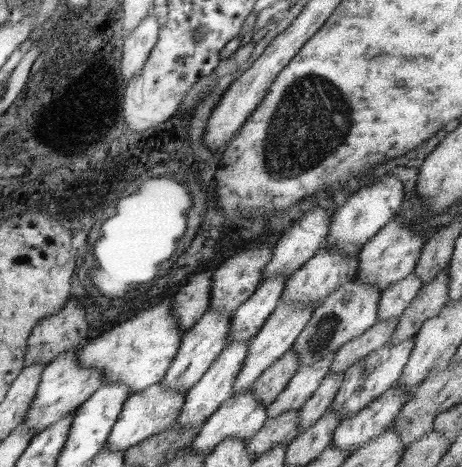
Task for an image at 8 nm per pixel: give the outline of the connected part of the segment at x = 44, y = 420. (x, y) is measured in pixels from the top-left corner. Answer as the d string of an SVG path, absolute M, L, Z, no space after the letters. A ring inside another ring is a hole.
M66 351L58 355L43 369L39 391L33 398L32 405L28 409L28 415L24 419L24 425L32 433L39 434L46 427L68 417L74 409L79 409L103 386L103 381L105 381L103 372L99 372L95 368L81 368L80 360L77 359L76 355L77 351Z

